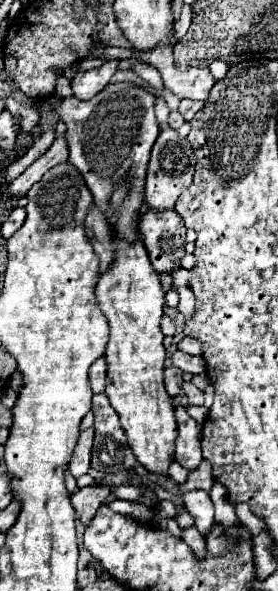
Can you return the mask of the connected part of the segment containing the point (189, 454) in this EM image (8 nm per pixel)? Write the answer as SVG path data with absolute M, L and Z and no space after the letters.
M176 405L174 413L178 421L178 439L176 439L174 459L186 469L194 469L202 461L202 453L200 453L202 427L186 413L186 407Z

